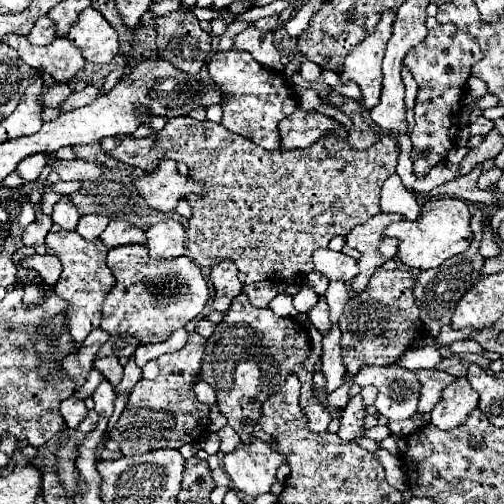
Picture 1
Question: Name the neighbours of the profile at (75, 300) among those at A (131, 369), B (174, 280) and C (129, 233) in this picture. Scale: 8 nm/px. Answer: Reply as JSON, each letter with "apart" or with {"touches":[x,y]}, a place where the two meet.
{"A":"apart","B":{"touches":[110,289]},"C":{"touches":[103,243]}}

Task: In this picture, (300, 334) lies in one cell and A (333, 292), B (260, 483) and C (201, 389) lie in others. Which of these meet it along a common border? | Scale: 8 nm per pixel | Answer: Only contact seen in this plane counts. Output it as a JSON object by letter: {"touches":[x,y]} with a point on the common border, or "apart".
{"A":"apart","B":{"touches":[249,440]},"C":{"touches":[211,387]}}

